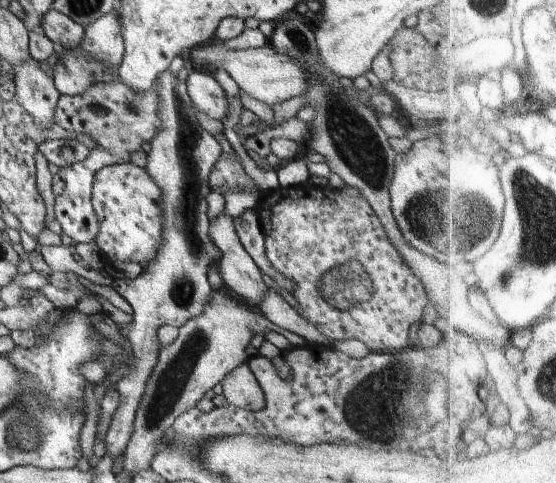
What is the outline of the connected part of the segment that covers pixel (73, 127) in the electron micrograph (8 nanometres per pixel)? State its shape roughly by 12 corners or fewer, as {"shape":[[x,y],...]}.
{"shape":[[101,80],[55,123],[129,163],[161,131],[159,96]]}

